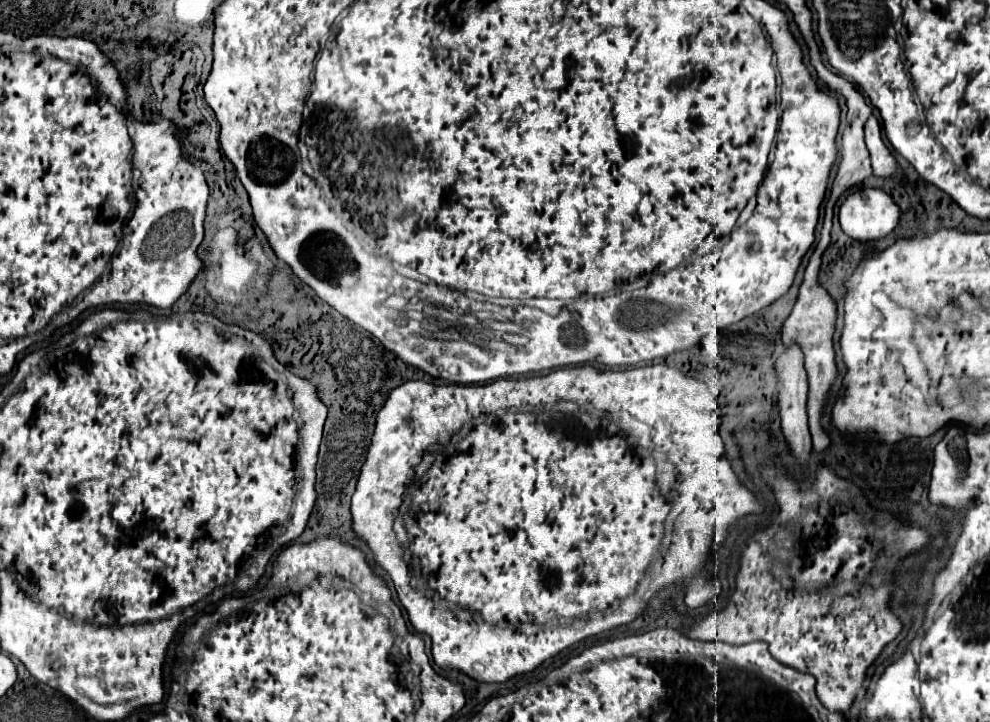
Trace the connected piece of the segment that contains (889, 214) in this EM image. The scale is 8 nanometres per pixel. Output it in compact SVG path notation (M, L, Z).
M861 189L847 197L839 209L839 223L845 235L855 241L887 237L899 223L901 209L881 189Z

